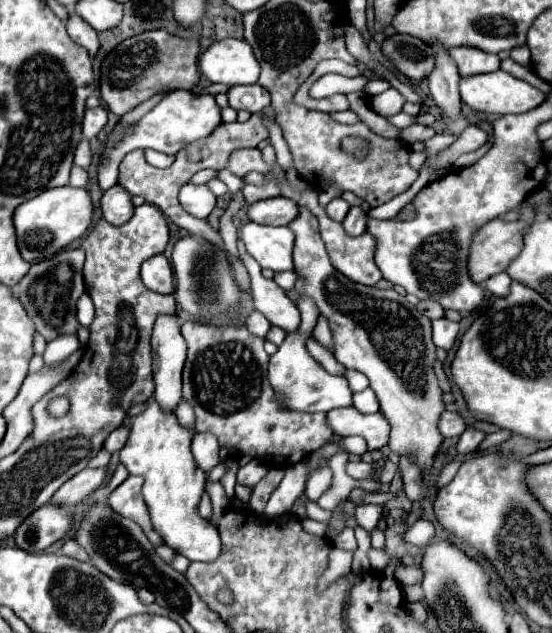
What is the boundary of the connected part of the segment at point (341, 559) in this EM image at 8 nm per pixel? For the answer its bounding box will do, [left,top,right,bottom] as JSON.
[320,549,352,591]

